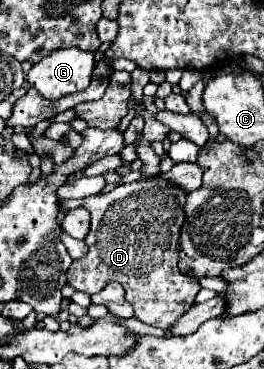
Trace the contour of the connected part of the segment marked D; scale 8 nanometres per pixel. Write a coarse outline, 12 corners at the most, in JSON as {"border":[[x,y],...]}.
{"border":[[162,176],[88,196],[68,284],[120,282],[168,330],[200,290],[176,268],[186,192]]}

